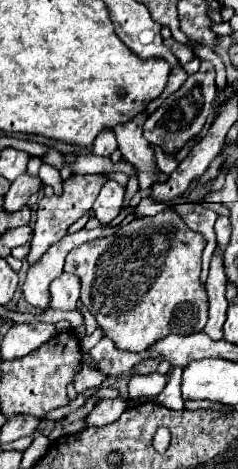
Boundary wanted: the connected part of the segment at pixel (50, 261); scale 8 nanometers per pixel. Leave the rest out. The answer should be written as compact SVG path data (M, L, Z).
M99 226L95 230L79 230L75 234L67 234L63 240L59 240L57 244L53 244L47 250L47 256L43 256L43 260L39 260L39 264L29 264L27 266L27 278L23 282L23 296L31 306L37 306L41 310L47 310L49 304L49 284L63 272L63 262L65 256L89 242L95 240L99 236L109 236L115 232L115 226Z

